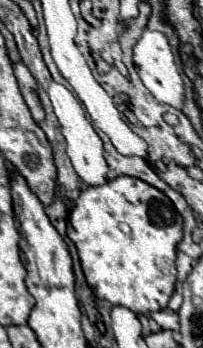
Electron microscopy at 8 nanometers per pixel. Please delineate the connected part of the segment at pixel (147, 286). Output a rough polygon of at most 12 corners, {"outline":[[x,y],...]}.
{"outline":[[130,176],[70,212],[94,296],[136,314],[174,294],[182,216]]}

